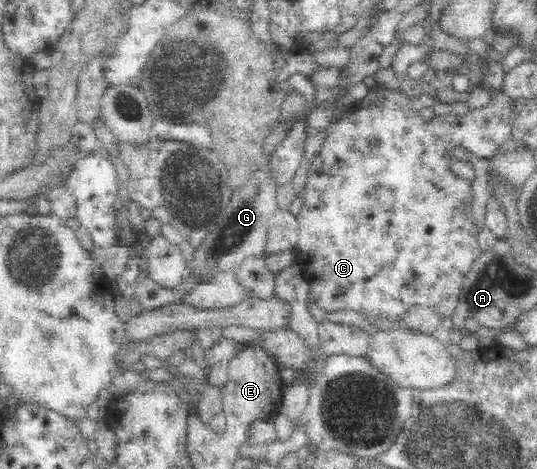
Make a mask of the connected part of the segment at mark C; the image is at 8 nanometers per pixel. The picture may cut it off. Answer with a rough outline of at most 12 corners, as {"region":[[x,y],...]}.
{"region":[[401,90],[298,190],[306,304],[450,317],[470,182]]}

